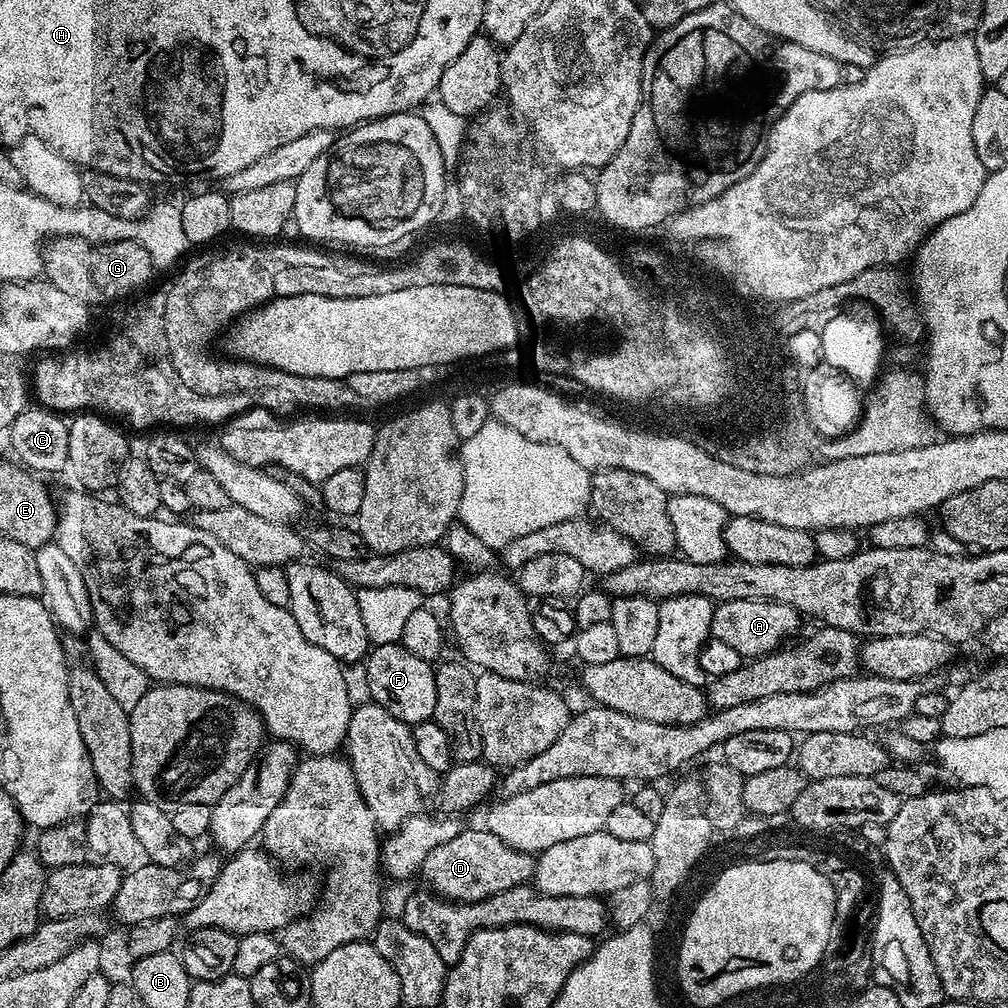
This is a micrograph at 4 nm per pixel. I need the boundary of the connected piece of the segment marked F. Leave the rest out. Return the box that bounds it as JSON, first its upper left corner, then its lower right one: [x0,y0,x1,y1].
[366,642,436,726]

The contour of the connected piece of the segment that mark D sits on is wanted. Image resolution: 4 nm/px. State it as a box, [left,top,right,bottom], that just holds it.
[419,827,536,904]

